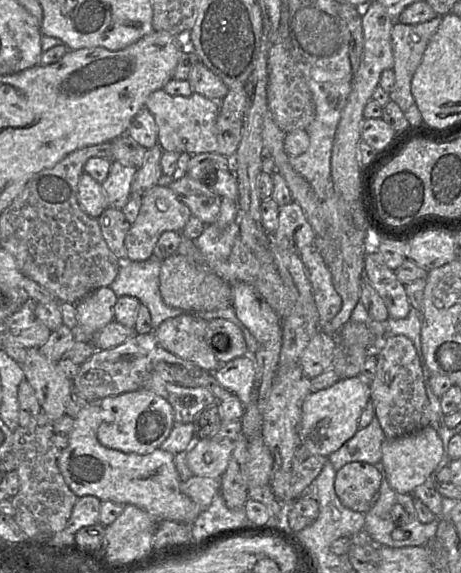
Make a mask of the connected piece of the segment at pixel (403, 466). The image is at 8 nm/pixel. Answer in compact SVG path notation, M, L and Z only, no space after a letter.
M426 426L398 438L387 438L382 446L381 464L389 486L398 494L408 494L426 481L432 481L444 457L445 449L438 433Z

